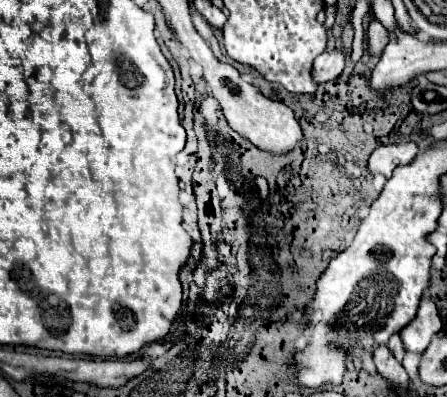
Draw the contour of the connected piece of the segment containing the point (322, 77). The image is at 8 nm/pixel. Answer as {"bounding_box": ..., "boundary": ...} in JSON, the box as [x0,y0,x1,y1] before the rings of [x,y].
{"bounding_box":[311,49,345,85],"boundary":[[[337,49],[331,51],[331,53],[325,51],[313,61],[313,69],[311,69],[313,81],[317,85],[333,81],[333,79],[337,79],[341,75],[343,67],[345,67],[345,53],[343,51],[337,51]]]}

